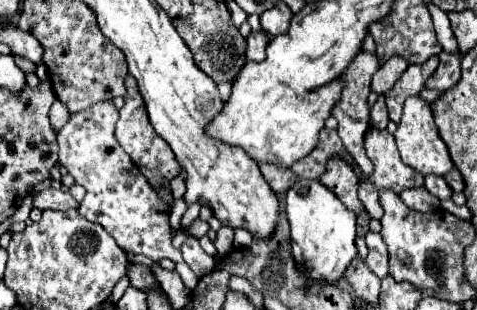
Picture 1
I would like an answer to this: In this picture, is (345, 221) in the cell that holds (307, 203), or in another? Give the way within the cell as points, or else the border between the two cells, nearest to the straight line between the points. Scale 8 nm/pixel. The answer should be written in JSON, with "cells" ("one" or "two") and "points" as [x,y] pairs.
{"cells":"one","points":[[326,214]]}

